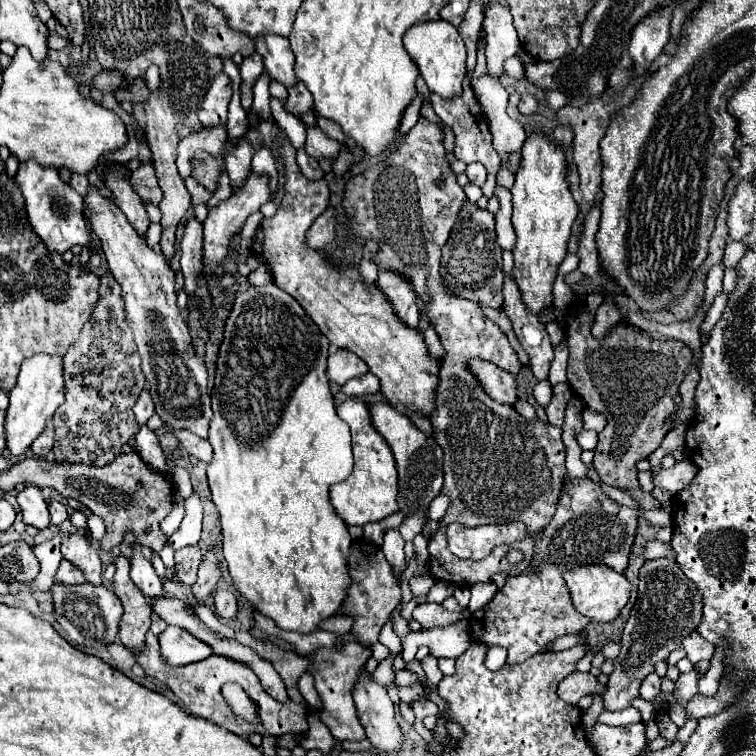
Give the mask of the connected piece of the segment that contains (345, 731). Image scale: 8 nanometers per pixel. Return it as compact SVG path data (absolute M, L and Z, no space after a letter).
M359 642L345 644L341 652L337 648L331 648L331 650L319 650L317 654L311 656L313 664L309 666L309 672L313 674L315 688L323 700L321 720L327 724L327 728L339 742L345 742L345 740L361 742L367 738L365 728L361 726L361 722L357 718L357 708L353 704L353 690L361 676L363 664L367 662L369 656L371 656L371 652L367 648L363 648Z

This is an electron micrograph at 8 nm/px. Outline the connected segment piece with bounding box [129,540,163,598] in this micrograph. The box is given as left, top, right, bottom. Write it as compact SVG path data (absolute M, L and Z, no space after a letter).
M135 540L131 544L133 548L133 554L129 558L131 562L131 580L137 584L137 588L145 594L145 596L163 596L163 584L153 568L153 564L143 556L143 550L141 550L141 542Z

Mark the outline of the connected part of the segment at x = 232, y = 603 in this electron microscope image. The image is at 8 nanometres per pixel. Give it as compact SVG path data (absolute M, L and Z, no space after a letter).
M217 590L213 594L215 600L215 614L221 618L235 618L237 616L237 600L231 590Z

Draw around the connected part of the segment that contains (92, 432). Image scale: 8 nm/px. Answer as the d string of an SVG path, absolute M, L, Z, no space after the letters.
M103 272L95 312L83 326L77 342L69 346L63 362L67 388L65 402L53 416L55 460L105 466L119 454L119 448L135 436L139 424L135 422L131 408L139 392L145 388L133 332L125 324L121 288L111 272Z

